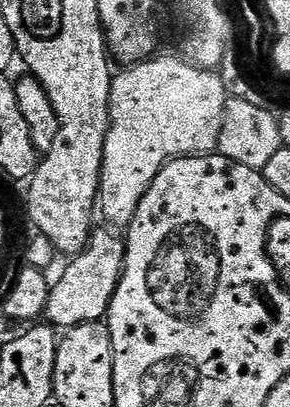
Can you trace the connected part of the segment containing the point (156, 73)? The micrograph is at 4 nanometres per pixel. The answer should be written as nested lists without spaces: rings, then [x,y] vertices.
[[[156,54],[150,60],[143,60],[140,64],[132,64],[124,67],[123,72],[116,71],[111,81],[111,125],[105,138],[105,150],[103,151],[103,165],[101,166],[101,178],[99,179],[99,194],[97,197],[97,208],[107,220],[112,220],[120,226],[126,225],[133,218],[145,190],[151,184],[151,180],[159,172],[159,169],[168,160],[174,160],[176,156],[201,156],[214,153],[218,146],[218,138],[221,134],[222,115],[225,113],[225,104],[228,100],[228,93],[223,85],[222,78],[218,71],[210,68],[201,68],[190,59],[179,54]]]

